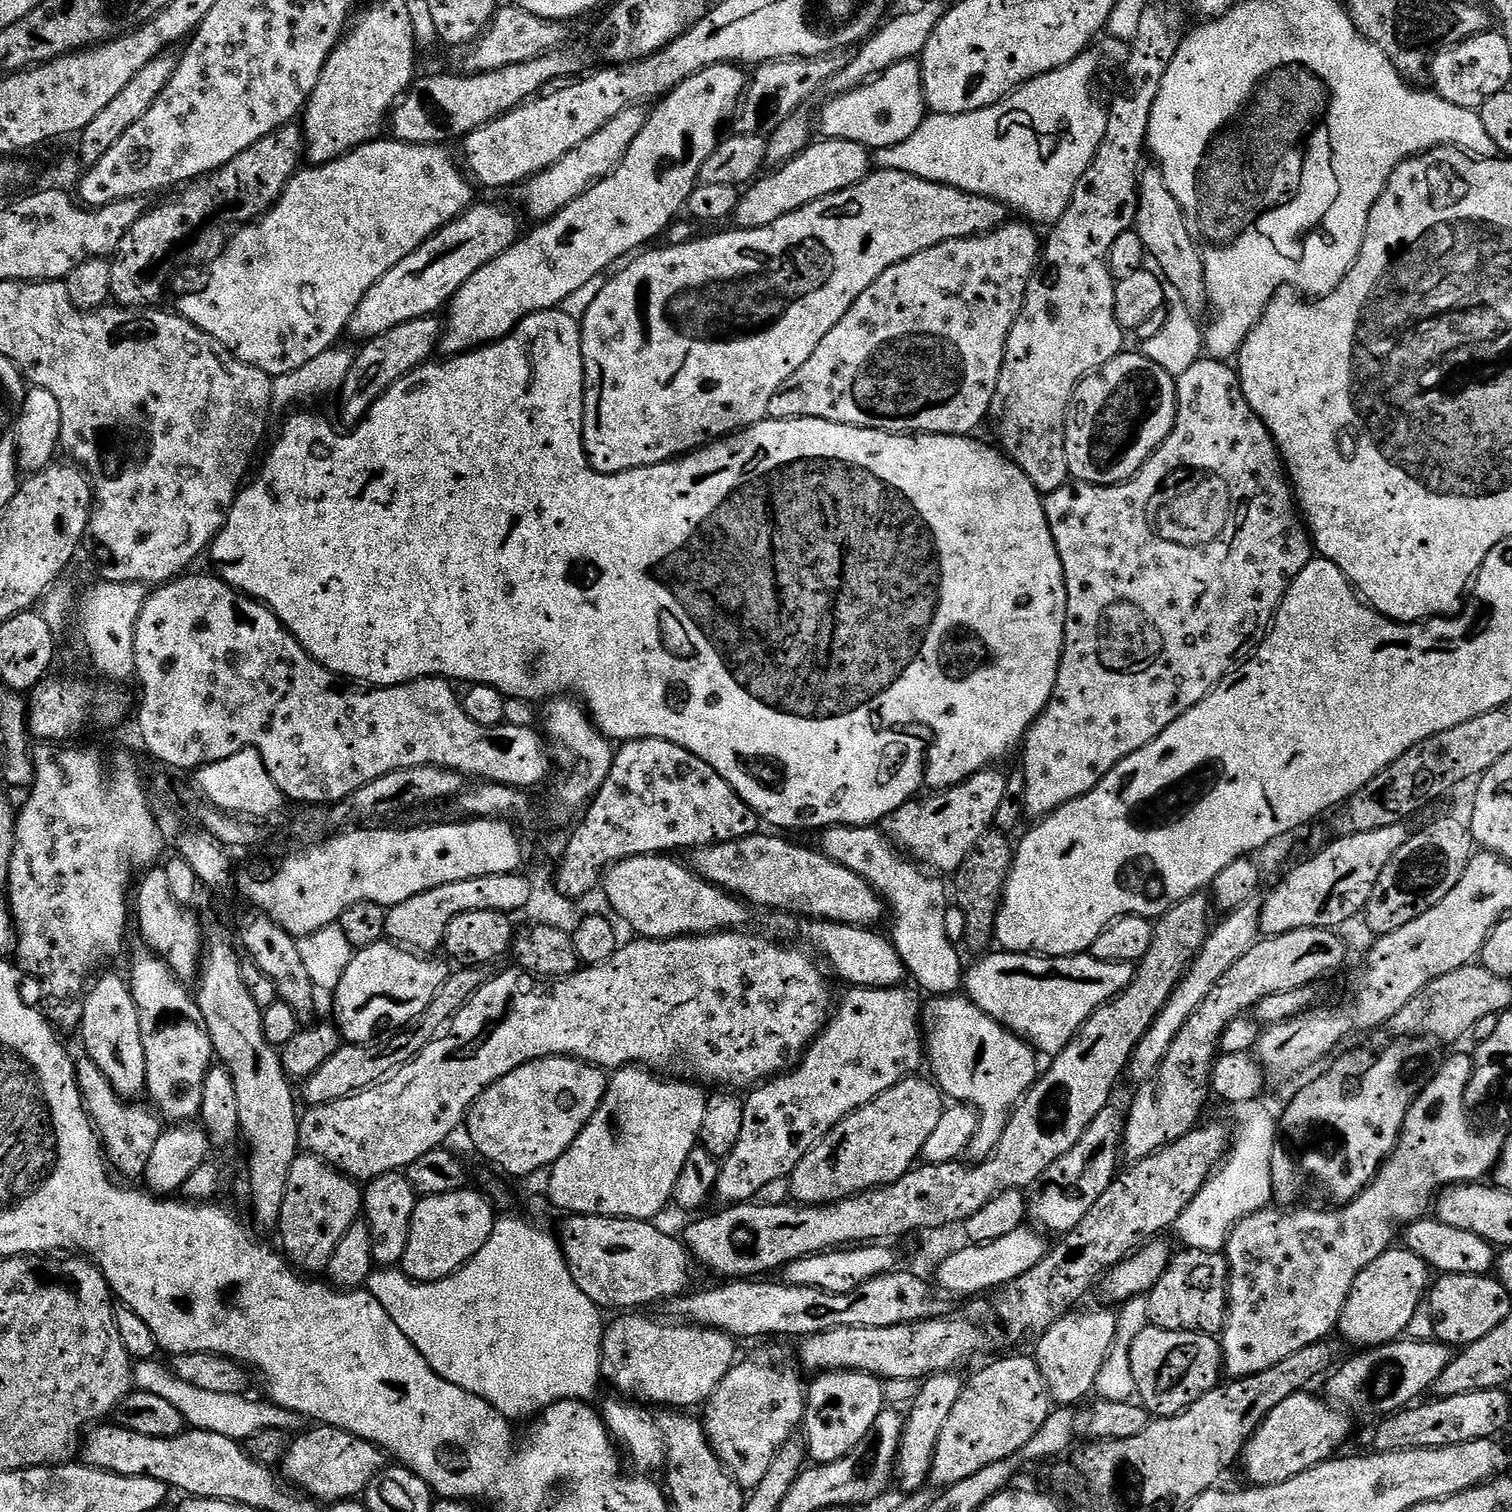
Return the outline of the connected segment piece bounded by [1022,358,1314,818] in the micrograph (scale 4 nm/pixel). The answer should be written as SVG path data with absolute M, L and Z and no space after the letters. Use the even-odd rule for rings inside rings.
M1196 360L1194 366L1190 366L1190 370L1186 370L1186 374L1177 379L1176 402L1176 421L1171 434L1132 479L1107 486L1069 482L1043 497L1046 522L1050 526L1058 558L1062 558L1062 570L1066 578L1066 630L1064 653L1058 666L1058 682L1054 686L1054 694L1050 694L1046 710L1024 735L1022 771L1026 778L1025 817L1043 818L1066 806L1066 802L1082 798L1090 790L1094 790L1094 786L1098 786L1098 782L1102 782L1102 778L1106 778L1106 774L1110 774L1110 770L1114 770L1118 762L1130 758L1130 754L1154 742L1154 738L1158 738L1158 734L1162 734L1174 721L1182 718L1186 710L1198 706L1198 702L1210 695L1212 689L1232 671L1234 661L1245 655L1244 647L1272 627L1272 619L1284 601L1289 586L1314 558L1312 537L1298 511L1298 501L1286 475L1276 440L1268 433L1268 428L1260 421L1258 414L1254 414L1250 402L1246 402L1237 369L1222 360Z

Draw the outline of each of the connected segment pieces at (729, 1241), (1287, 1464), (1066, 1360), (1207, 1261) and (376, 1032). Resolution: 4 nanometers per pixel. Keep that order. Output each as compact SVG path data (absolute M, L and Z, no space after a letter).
M1197 894L1197 895L1191 896L1190 898L1186 898L1182 902L1178 902L1176 905L1174 905L1174 907L1170 911L1165 912L1163 916L1159 917L1159 919L1155 921L1154 942L1150 942L1150 950L1146 950L1146 958L1142 958L1140 961L1138 961L1138 967L1136 968L1136 977L1132 979L1132 981L1130 982L1130 986L1126 989L1126 991L1122 995L1115 996L1115 998L1111 1000L1111 1002L1109 1002L1108 1004L1104 1004L1099 1010L1097 1010L1097 1012L1094 1013L1094 1015L1092 1015L1091 1018L1088 1019L1084 1025L1082 1025L1082 1027L1080 1027L1080 1029L1078 1030L1078 1034L1066 1046L1066 1050L1062 1050L1056 1056L1051 1057L1049 1064L1052 1064L1052 1065L1050 1065L1049 1068L1045 1070L1045 1072L1043 1069L1042 1075L1039 1077L1039 1079L1037 1079L1036 1083L1033 1084L1032 1087L1028 1089L1028 1093L1024 1095L1023 1100L1021 1100L1020 1103L1017 1104L1016 1107L1012 1109L1012 1117L1009 1118L1008 1120L1008 1125L1006 1126L1006 1130L1002 1130L1002 1138L1000 1139L1000 1145L997 1148L995 1148L995 1150L992 1151L992 1153L990 1154L990 1158L986 1158L985 1160L982 1160L979 1162L953 1162L951 1164L921 1163L919 1166L913 1167L912 1171L906 1173L906 1175L903 1176L902 1178L898 1178L898 1182L894 1182L893 1184L883 1184L881 1188L869 1188L867 1192L859 1192L857 1196L849 1196L847 1200L836 1200L832 1204L822 1204L819 1206L805 1206L805 1205L798 1204L795 1202L789 1202L787 1204L761 1204L759 1202L741 1202L739 1204L733 1204L731 1206L724 1206L724 1209L722 1209L721 1212L716 1212L713 1214L713 1216L701 1215L699 1218L696 1218L696 1219L701 1218L701 1220L694 1221L693 1224L690 1225L689 1228L685 1230L684 1236L682 1235L682 1243L684 1247L688 1249L691 1259L695 1261L697 1265L699 1265L698 1263L700 1263L702 1267L709 1268L710 1271L717 1272L718 1275L724 1276L720 1278L760 1278L760 1277L763 1277L762 1275L763 1272L772 1272L775 1270L775 1268L776 1268L776 1271L783 1270L783 1268L785 1268L787 1264L789 1264L790 1262L794 1262L795 1260L797 1260L798 1258L802 1258L803 1256L812 1256L815 1254L815 1252L827 1252L829 1250L840 1250L840 1249L843 1249L845 1246L864 1246L864 1245L867 1245L869 1242L892 1242L888 1240L894 1239L895 1236L908 1236L911 1234L911 1232L917 1231L916 1233L919 1233L921 1230L927 1230L929 1228L940 1227L940 1226L946 1226L947 1223L962 1223L965 1220L969 1220L969 1218L971 1218L971 1216L973 1216L974 1214L978 1214L978 1210L982 1210L982 1206L986 1206L986 1202L990 1202L990 1198L994 1198L995 1196L997 1196L998 1194L1002 1194L1006 1190L1014 1190L1015 1188L1018 1188L1021 1190L1031 1189L1033 1185L1035 1185L1037 1181L1039 1181L1040 1175L1043 1174L1044 1171L1046 1171L1046 1169L1049 1166L1051 1166L1054 1162L1058 1162L1058 1158L1062 1158L1062 1154L1066 1154L1067 1152L1069 1152L1069 1150L1071 1150L1072 1147L1074 1146L1074 1142L1078 1142L1078 1138L1082 1138L1082 1134L1086 1134L1086 1126L1090 1126L1090 1122L1094 1122L1094 1118L1098 1118L1098 1114L1102 1114L1102 1110L1106 1107L1109 1107L1111 1100L1108 1100L1108 1099L1111 1098L1112 1091L1114 1091L1116 1088L1116 1079L1118 1079L1119 1076L1123 1074L1123 1072L1125 1075L1126 1069L1132 1063L1132 1054L1133 1052L1135 1052L1136 1047L1138 1046L1138 1042L1150 1030L1150 1026L1156 1020L1156 1015L1158 1015L1158 1013L1160 1013L1162 1009L1164 1009L1164 1007L1166 1006L1166 1002L1168 1001L1169 998L1172 997L1172 992L1174 989L1176 989L1176 985L1179 984L1181 980L1183 980L1184 973L1188 971L1192 961L1196 959L1196 955L1200 953L1201 948L1203 948L1204 946L1204 940L1206 939L1206 937L1208 937L1208 933L1210 931L1210 923L1208 924L1208 908L1210 909L1209 897L1204 894Z
M1311 1391L1295 1392L1286 1402L1278 1402L1248 1439L1242 1453L1242 1465L1252 1486L1277 1484L1302 1474L1322 1462L1333 1459L1352 1432L1353 1417L1333 1406L1327 1399L1311 1396Z
M1092 1308L1089 1312L1080 1311L1073 1310L1058 1322L1054 1322L1034 1344L1037 1368L1051 1399L1060 1406L1076 1406L1093 1395L1098 1374L1116 1340L1118 1316L1115 1311L1107 1312L1104 1308Z
M1185 1247L1171 1257L1168 1269L1146 1294L1148 1323L1167 1332L1204 1332L1216 1336L1224 1331L1224 1318L1228 1315L1228 1262L1219 1252Z
M381 942L359 949L346 966L342 982L334 990L332 1012L336 1029L344 1044L370 1044L397 1028L404 1028L426 1006L450 971L447 959L435 960L432 954L417 954L399 944Z

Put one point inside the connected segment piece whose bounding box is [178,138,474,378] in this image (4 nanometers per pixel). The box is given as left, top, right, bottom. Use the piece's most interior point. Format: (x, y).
(281, 292)

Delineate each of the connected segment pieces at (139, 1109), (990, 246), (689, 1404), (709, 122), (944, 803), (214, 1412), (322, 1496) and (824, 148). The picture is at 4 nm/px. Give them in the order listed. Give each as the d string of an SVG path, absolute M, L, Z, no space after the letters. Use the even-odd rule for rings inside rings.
M86 1058L76 1060L76 1081L80 1087L80 1096L84 1100L84 1108L88 1111L97 1136L100 1137L101 1145L106 1149L111 1167L115 1171L117 1168L124 1176L143 1177L146 1162L150 1162L150 1154L160 1138L161 1117L147 1103L129 1102L119 1096L114 1086L110 1086L110 1082L106 1080L106 1074L102 1074L102 1070L98 1070L98 1066L94 1066L94 1062Z
M1009 222L984 236L958 238L950 242L942 242L938 246L930 246L930 250L922 250L922 254L914 254L914 258L906 258L906 262L898 262L898 266L890 266L886 274L878 274L878 282L873 282L868 289L862 290L858 302L854 302L854 306L846 310L838 326L834 326L834 330L830 330L830 334L826 334L826 338L818 342L818 350L814 350L814 354L810 354L810 359L799 370L794 370L794 374L781 386L778 394L770 398L769 417L774 420L822 418L826 422L838 422L859 428L926 436L967 436L975 433L975 428L984 419L986 421L989 419L992 399L998 386L998 374L1002 370L1004 361L1006 338L1022 310L1028 283L1036 272L1036 265L1040 263L1041 237L1036 237L1037 229L1031 223L1023 223Z
M644 1314L617 1315L620 1317L605 1327L600 1343L603 1383L616 1391L613 1393L648 1406L696 1410L707 1404L718 1382L737 1363L737 1341L717 1328L702 1328L691 1322L663 1324L640 1315Z
M715 64L686 78L686 82L682 82L674 91L663 97L653 107L657 108L647 113L638 138L630 142L630 150L626 150L622 162L612 173L597 184L590 185L558 215L537 223L533 227L536 229L528 237L525 235L517 239L516 243L510 246L510 250L494 258L494 262L486 262L482 270L466 278L466 282L446 305L448 324L446 320L442 328L439 351L445 352L445 357L451 358L461 356L463 352L474 352L501 340L503 336L510 335L530 314L563 305L563 300L568 300L575 292L582 291L591 280L599 281L611 264L619 265L637 250L651 245L655 236L663 237L679 217L676 215L685 211L690 194L700 180L702 166L706 158L714 154L721 139L720 127L727 120L729 123L740 107L749 81L744 72L743 67L735 64Z
M996 766L984 768L953 788L942 788L924 794L928 796L906 801L882 821L885 837L913 861L928 860L929 869L940 874L954 874L958 866L966 862L966 854L970 854L970 850L974 850L977 842L995 825L998 805L1002 803L1008 785L1008 776L1000 770Z
M159 1359L139 1361L132 1369L132 1382L139 1391L146 1394L158 1394L158 1398L166 1398L166 1402L170 1402L170 1406L174 1406L178 1410L178 1414L184 1416L184 1423L189 1429L197 1428L198 1430L206 1430L214 1434L222 1434L231 1440L239 1440L247 1442L251 1440L254 1434L258 1434L258 1430L270 1430L271 1428L282 1428L285 1430L299 1429L302 1424L302 1418L297 1412L291 1412L285 1408L278 1408L271 1402L260 1400L247 1400L249 1397L244 1394L213 1394L207 1390L198 1390L194 1386L189 1386L186 1382L182 1382L175 1374L172 1373L171 1367L160 1365Z
M327 1426L313 1429L313 1432L301 1431L301 1436L289 1443L288 1452L282 1461L283 1479L293 1489L321 1502L339 1502L359 1497L366 1490L370 1478L374 1478L374 1474L385 1467L385 1453L368 1440L346 1430Z
M817 139L803 148L793 160L787 160L772 170L772 173L769 171L761 175L741 191L734 217L735 227L770 226L770 222L778 222L778 218L794 210L802 210L802 206L810 206L810 202L818 202L830 194L838 194L862 182L873 168L874 160L869 149L863 148L858 142Z

